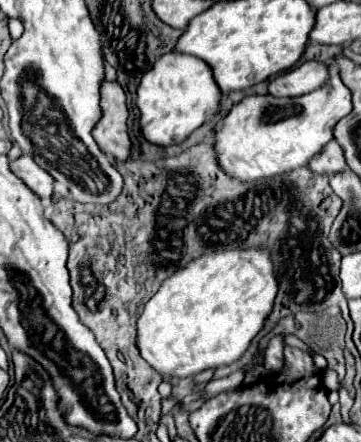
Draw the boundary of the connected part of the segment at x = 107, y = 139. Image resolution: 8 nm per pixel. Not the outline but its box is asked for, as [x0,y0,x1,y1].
[92,81,130,161]

